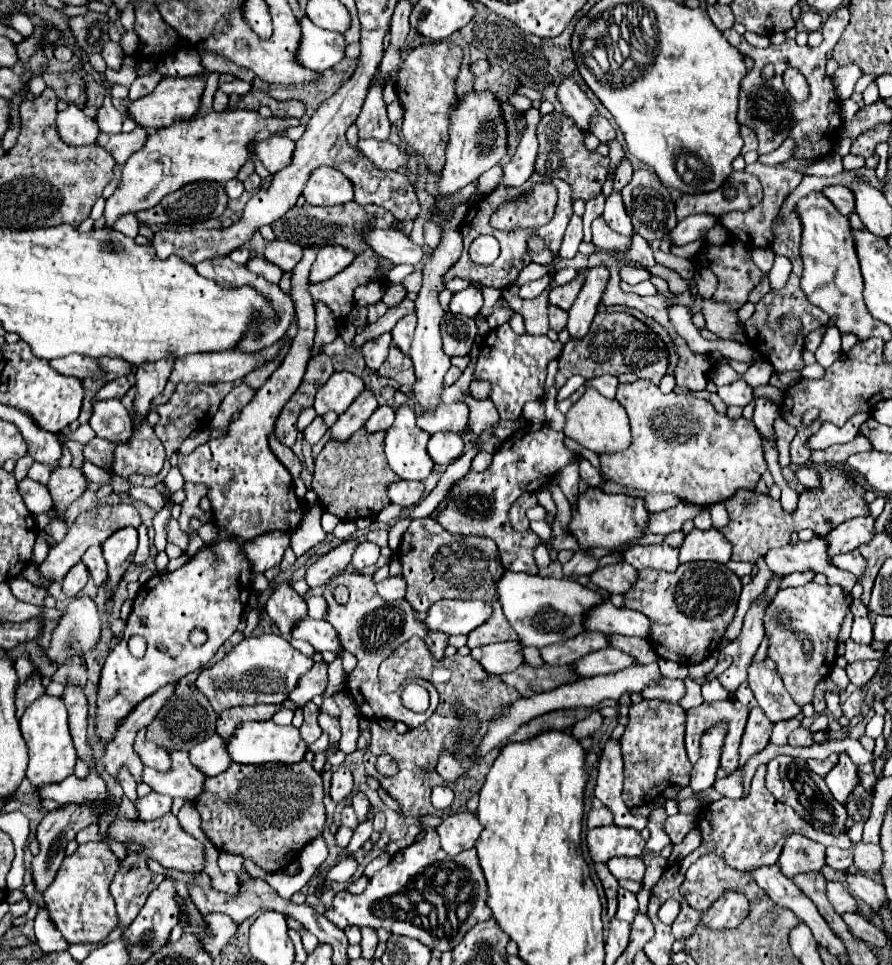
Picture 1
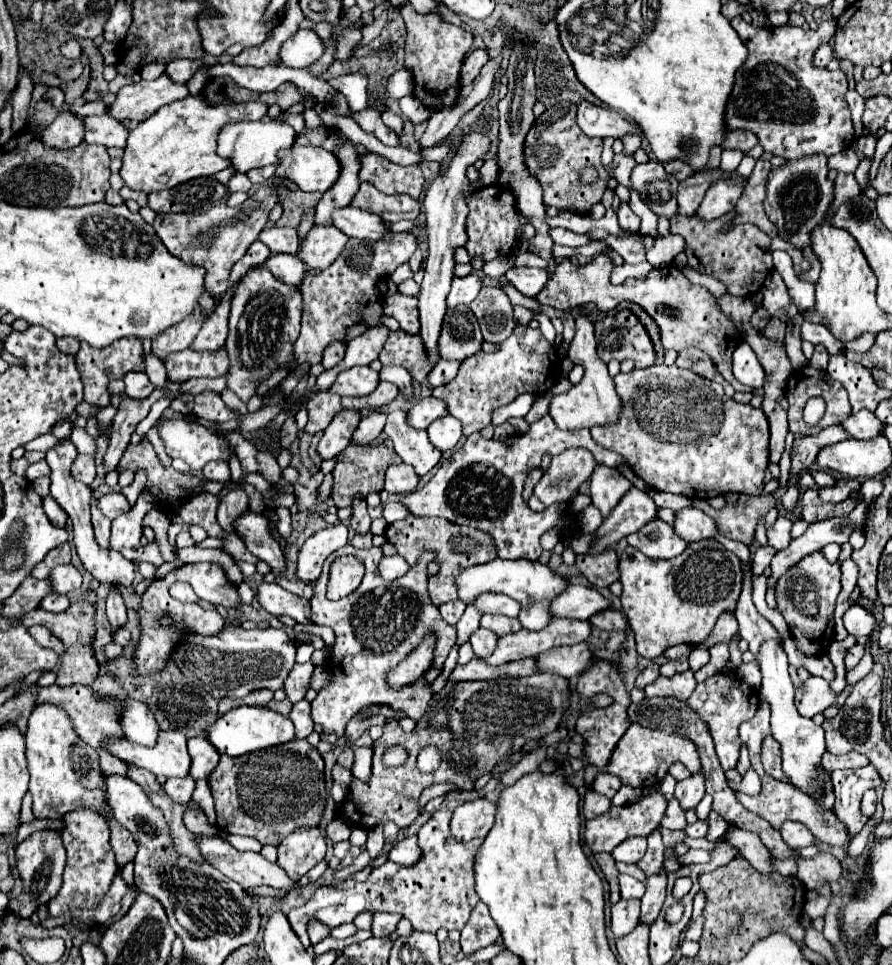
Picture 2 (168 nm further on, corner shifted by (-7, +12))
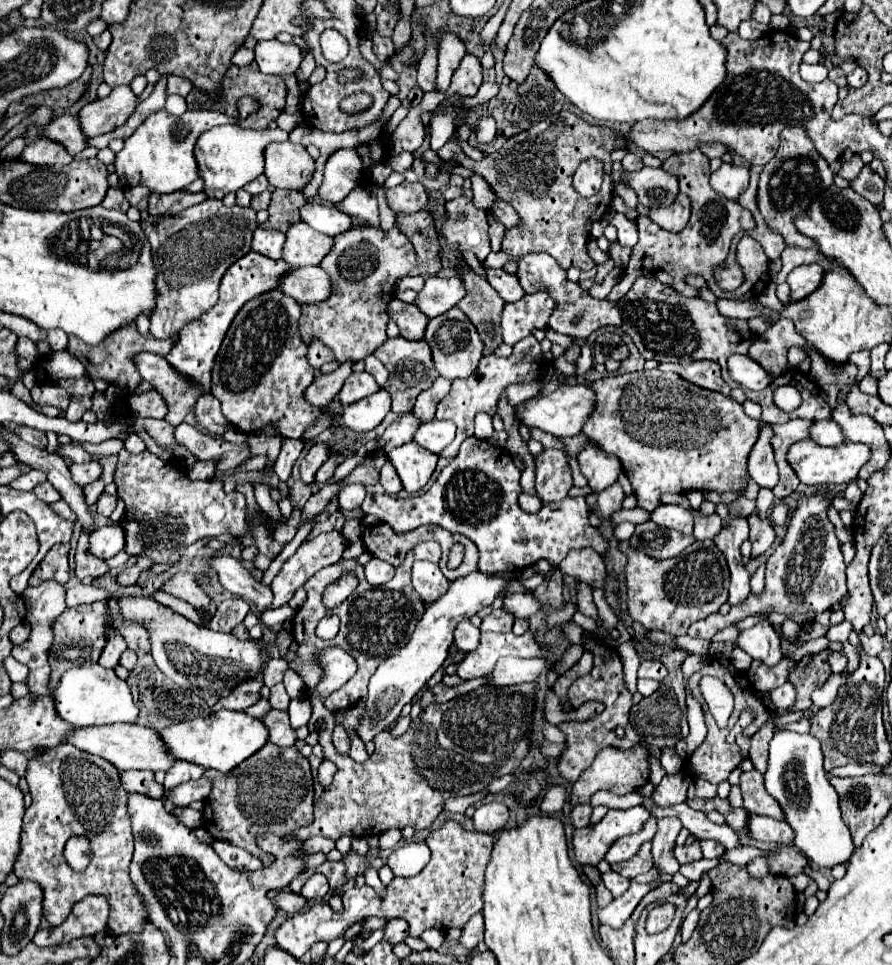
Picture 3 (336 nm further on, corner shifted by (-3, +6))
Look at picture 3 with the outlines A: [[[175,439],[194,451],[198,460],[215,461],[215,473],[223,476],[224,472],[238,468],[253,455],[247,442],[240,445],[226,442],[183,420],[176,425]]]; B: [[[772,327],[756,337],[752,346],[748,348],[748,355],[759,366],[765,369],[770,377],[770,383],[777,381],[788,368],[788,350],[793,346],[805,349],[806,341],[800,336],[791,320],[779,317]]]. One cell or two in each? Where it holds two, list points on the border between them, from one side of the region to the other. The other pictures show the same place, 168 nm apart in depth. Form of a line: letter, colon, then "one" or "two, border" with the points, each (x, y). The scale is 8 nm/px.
A: one
B: one

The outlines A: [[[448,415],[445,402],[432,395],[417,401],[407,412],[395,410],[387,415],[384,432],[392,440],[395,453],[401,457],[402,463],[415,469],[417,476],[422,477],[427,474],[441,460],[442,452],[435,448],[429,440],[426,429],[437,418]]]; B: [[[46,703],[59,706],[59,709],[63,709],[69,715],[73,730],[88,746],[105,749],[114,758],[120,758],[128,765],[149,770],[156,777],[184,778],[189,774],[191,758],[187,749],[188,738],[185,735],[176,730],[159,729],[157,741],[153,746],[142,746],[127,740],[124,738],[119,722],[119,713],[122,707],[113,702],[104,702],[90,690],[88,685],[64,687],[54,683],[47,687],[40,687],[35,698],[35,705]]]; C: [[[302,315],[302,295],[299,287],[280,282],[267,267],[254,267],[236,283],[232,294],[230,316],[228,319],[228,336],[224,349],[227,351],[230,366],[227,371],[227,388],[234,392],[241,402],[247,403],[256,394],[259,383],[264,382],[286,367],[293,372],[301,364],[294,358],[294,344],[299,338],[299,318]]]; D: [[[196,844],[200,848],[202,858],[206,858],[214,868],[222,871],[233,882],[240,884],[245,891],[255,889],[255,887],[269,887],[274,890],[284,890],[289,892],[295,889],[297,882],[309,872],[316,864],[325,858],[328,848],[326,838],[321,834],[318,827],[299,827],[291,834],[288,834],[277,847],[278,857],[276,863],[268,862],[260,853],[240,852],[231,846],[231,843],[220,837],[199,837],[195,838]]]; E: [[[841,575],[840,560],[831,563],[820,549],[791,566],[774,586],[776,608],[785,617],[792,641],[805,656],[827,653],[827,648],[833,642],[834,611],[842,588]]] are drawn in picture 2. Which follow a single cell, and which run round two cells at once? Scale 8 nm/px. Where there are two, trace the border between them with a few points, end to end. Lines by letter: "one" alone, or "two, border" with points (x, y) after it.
A: two, border (406, 412), (405, 421), (408, 424), (417, 429), (425, 430)
B: two, border (123, 738), (107, 736), (101, 742), (101, 747)
C: one
D: two, border (275, 863), (285, 873), (296, 883)
E: one

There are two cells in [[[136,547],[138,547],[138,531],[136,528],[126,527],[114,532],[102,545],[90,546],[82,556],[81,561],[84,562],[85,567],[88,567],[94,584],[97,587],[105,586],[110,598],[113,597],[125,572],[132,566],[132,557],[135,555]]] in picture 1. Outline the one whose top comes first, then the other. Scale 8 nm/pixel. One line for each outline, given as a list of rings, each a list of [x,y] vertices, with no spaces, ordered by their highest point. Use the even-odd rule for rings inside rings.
[[[131,527],[121,528],[103,542],[103,557],[109,574],[105,588],[110,598],[113,597],[125,572],[132,566],[132,557],[135,555],[136,547],[138,547],[138,531]]]
[[[102,545],[90,546],[81,559],[84,562],[85,567],[88,567],[90,577],[94,581],[97,587],[105,586],[105,582],[108,580],[108,568],[103,557]]]

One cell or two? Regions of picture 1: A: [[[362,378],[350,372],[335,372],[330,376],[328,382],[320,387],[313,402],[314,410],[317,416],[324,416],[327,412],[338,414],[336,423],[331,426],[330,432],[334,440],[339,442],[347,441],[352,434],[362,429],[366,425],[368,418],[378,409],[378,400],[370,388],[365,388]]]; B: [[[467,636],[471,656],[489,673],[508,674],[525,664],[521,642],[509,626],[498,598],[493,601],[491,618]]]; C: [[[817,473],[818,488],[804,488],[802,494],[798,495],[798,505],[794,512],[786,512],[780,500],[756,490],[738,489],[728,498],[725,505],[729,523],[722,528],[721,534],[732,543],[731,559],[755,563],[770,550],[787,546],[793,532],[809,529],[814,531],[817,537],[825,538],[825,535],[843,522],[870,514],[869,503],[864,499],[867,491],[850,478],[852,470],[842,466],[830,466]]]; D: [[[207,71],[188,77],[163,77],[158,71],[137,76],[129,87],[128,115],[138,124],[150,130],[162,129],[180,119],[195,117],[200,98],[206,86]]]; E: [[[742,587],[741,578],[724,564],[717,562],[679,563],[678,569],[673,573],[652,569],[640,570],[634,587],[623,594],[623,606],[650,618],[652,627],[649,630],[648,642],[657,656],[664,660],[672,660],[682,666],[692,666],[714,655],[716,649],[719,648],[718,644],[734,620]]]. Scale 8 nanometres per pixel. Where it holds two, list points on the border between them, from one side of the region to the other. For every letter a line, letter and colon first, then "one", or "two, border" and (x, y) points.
A: two, border (365, 388), (352, 403), (338, 415)
B: two, border (518, 641), (515, 639), (495, 641), (487, 645), (475, 647), (471, 651)
C: one
D: two, border (163, 77), (149, 93), (129, 101)
E: one

